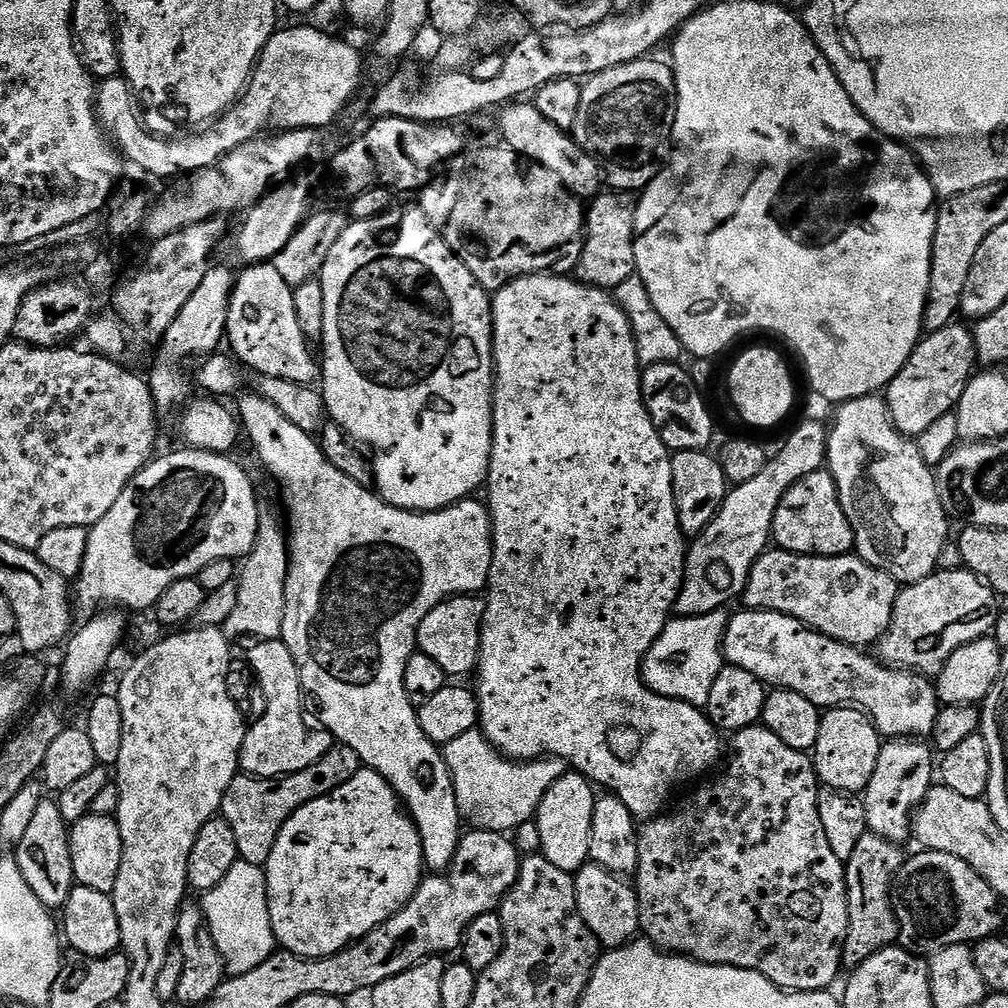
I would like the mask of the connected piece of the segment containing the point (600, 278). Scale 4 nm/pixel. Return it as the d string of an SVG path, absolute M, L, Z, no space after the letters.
M608 190L589 203L585 213L586 239L583 253L574 269L575 279L580 283L615 290L635 275L636 201L631 193Z

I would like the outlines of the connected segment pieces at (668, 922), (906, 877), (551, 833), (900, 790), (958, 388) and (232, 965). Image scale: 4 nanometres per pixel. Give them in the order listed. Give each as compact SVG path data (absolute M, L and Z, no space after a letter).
M763 726L735 733L731 740L732 761L717 780L694 789L681 802L680 808L673 812L665 811L639 825L638 866L634 873L634 887L640 903L640 932L657 949L669 954L686 956L700 964L721 964L727 968L745 968L758 972L771 984L789 992L822 992L831 989L836 975L842 972L844 939L848 933L848 883L844 877L845 861L840 860L834 850L830 850L830 842L826 842L826 830L822 830L822 818L818 818L822 788L818 783L813 757L786 746L778 734Z
M920 850L917 856L909 855L905 859L894 888L894 907L896 920L900 924L899 947L917 954L931 954L946 946L959 944L971 946L987 936L997 935L1004 924L1004 916L1000 913L1002 901L994 889L969 864L962 862L962 858L931 850Z
M569 770L564 773L562 778L558 778L558 782L554 782L554 786L550 786L550 790L546 790L542 802L537 806L534 825L536 824L536 836L540 839L539 851L547 860L554 862L554 866L558 866L558 870L566 870L575 874L585 864L589 863L590 830L592 829L594 806L596 805L597 799L598 792L592 781L580 775L575 770Z
M888 738L881 743L878 754L878 766L874 766L874 774L870 782L864 787L862 799L866 810L868 831L886 838L891 844L903 845L904 839L912 836L912 817L916 809L926 798L926 794L934 786L934 752L927 743L920 738Z
M953 322L942 330L929 332L916 345L906 366L888 384L888 410L896 422L896 429L904 436L917 437L942 414L953 411L962 398L962 390L972 381L978 368L976 343L967 323Z
M236 860L226 873L226 878L222 878L214 890L203 893L202 907L214 946L218 946L218 954L222 954L228 976L241 976L250 974L250 970L258 970L258 966L262 966L262 962L277 951L268 909L268 873L261 865Z

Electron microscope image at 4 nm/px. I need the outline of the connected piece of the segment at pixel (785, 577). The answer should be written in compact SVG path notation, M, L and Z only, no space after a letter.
M768 550L764 555L759 556L754 562L754 566L750 570L750 578L747 586L744 587L744 595L742 597L743 607L748 610L759 610L762 612L781 612L787 616L798 618L813 632L821 632L830 638L834 638L843 644L851 644L853 646L868 646L864 644L879 645L881 638L886 634L886 630L892 621L894 614L894 606L896 605L896 597L898 595L898 585L896 579L890 574L886 574L882 570L878 570L874 566L870 566L865 560L861 560L859 555L849 554L846 556L799 556L796 552L786 552L783 550Z

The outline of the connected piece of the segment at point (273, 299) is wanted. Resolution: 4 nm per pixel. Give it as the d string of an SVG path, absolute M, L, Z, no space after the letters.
M261 262L248 264L245 272L235 277L232 286L232 297L228 303L228 331L226 333L226 344L231 355L245 369L253 368L260 376L270 378L286 378L290 382L299 384L315 385L321 375L322 368L318 363L318 356L312 353L313 345L308 335L298 326L298 314L294 310L294 290L278 274L275 263Z

